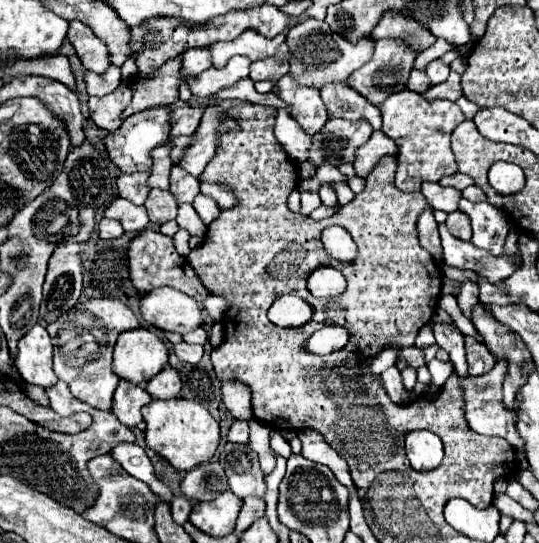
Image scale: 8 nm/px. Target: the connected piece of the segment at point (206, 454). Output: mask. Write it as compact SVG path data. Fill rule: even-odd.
M173 398L173 400L153 400L143 410L145 442L147 446L169 460L175 470L191 470L203 462L209 462L219 446L219 424L199 402Z

